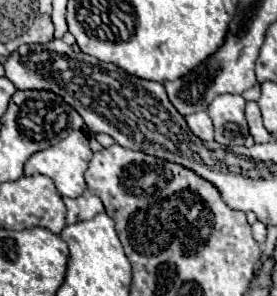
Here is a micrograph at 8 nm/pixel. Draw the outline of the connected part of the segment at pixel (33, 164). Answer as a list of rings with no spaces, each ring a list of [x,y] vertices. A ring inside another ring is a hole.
[[[72,130],[64,140],[60,140],[56,146],[50,146],[46,150],[40,150],[36,154],[30,156],[30,160],[24,166],[24,174],[32,176],[32,174],[46,174],[54,180],[58,192],[62,196],[70,196],[76,198],[80,194],[84,194],[86,190],[86,180],[84,180],[84,172],[88,168],[92,160],[92,150],[88,146],[88,138],[82,130]]]

